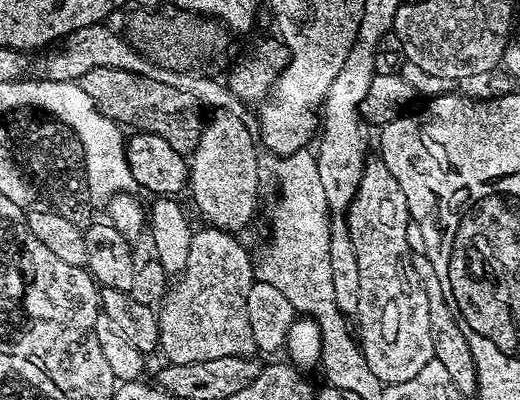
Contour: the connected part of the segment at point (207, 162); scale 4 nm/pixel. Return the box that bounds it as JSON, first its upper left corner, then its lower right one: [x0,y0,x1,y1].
[190,114,260,232]

